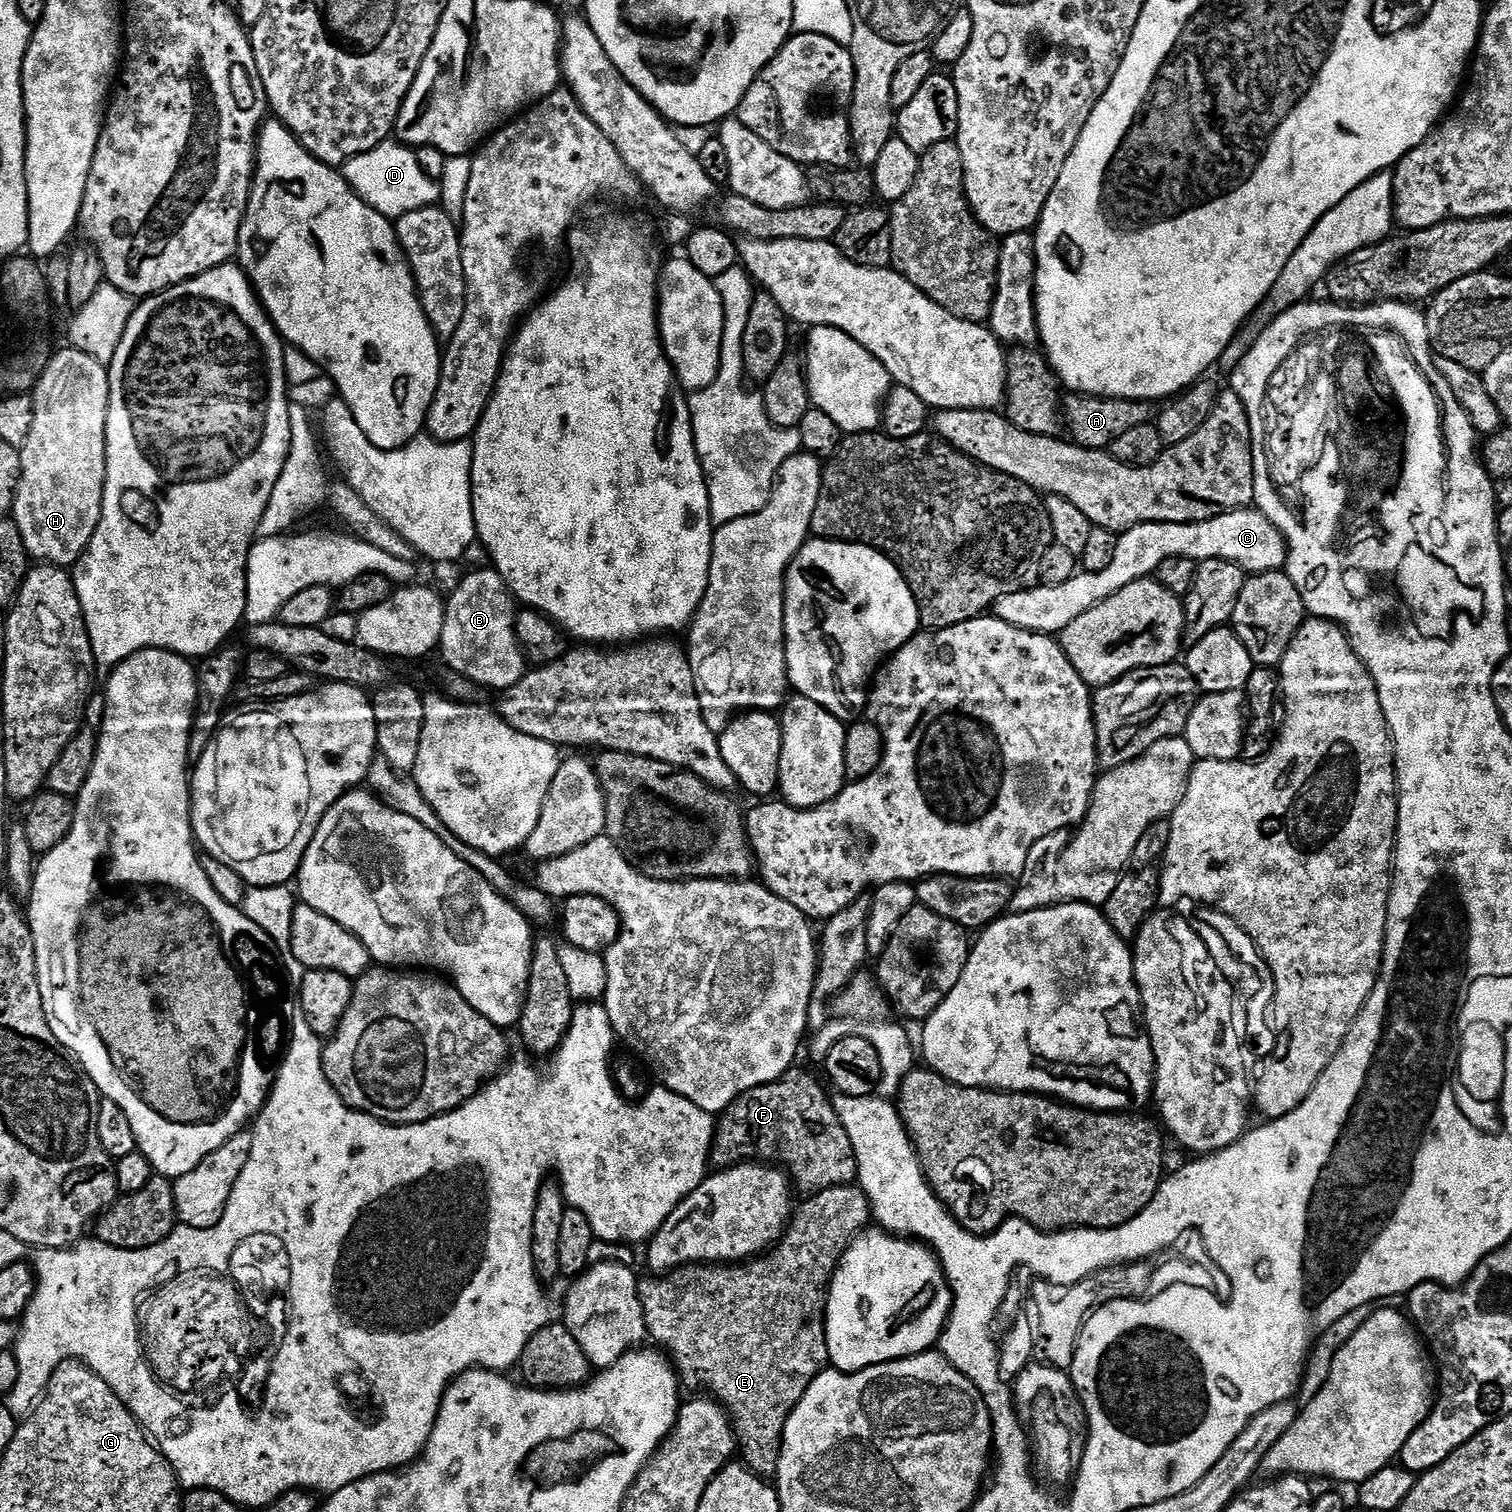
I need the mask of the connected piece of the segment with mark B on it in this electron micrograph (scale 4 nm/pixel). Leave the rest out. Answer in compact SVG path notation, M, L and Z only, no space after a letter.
M485 566L481 572L472 572L469 576L462 577L460 585L453 590L452 597L447 597L444 609L444 625L438 652L439 655L444 655L444 660L448 663L445 665L451 671L470 678L481 689L507 690L514 687L526 671L526 654L516 641L514 621L517 611L514 597L509 592L506 582L491 567Z

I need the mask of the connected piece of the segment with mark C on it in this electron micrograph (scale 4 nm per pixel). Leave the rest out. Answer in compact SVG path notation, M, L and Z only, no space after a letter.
M1252 506L1239 508L1193 524L1144 523L1119 533L1112 556L1103 566L1104 576L1108 576L1110 582L1111 596L1125 588L1131 580L1143 580L1155 573L1156 567L1166 558L1175 556L1197 562L1234 562L1248 574L1283 569L1286 564L1286 538L1265 518L1263 511L1255 512L1254 509Z

